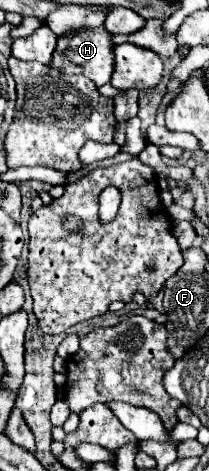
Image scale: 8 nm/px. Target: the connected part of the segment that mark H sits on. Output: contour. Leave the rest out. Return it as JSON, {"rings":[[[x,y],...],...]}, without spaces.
{"rings":[[[98,26],[98,28],[82,28],[82,30],[76,30],[76,32],[68,32],[66,36],[60,36],[54,58],[52,58],[52,68],[66,72],[66,74],[84,74],[96,86],[108,84],[110,76],[114,72],[112,34],[108,34],[108,30],[104,26]]]}

